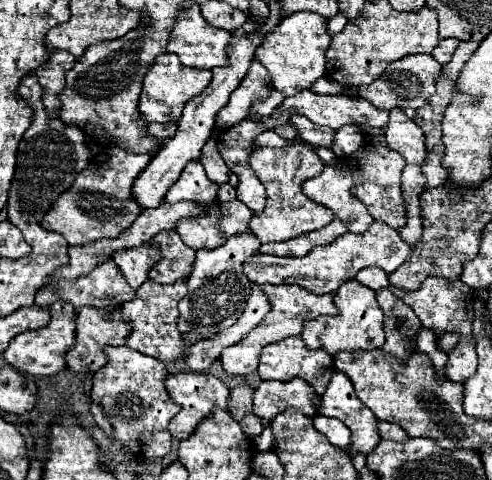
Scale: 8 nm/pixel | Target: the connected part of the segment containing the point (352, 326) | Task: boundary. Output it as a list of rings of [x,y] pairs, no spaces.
[[[347,280],[335,292],[335,306],[339,308],[339,316],[319,316],[315,320],[305,322],[303,326],[303,342],[311,350],[325,350],[329,356],[337,352],[355,352],[355,350],[375,350],[385,342],[383,334],[383,312],[377,304],[375,292],[357,280]]]

